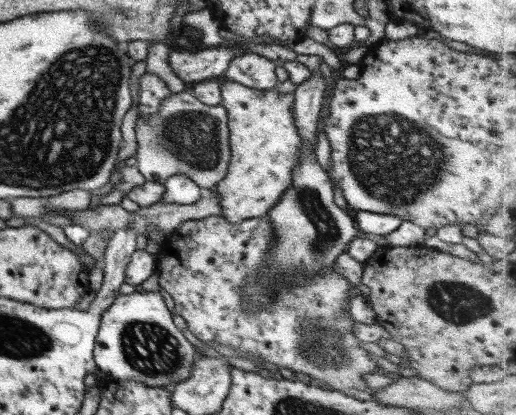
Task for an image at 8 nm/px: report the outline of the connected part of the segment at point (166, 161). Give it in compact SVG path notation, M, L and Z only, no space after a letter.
M188 92L174 93L160 104L156 115L146 115L138 119L135 128L137 150L134 168L140 171L146 181L163 185L168 177L183 174L194 181L202 190L214 190L228 172L230 154L230 134L228 114L224 106L208 106Z

